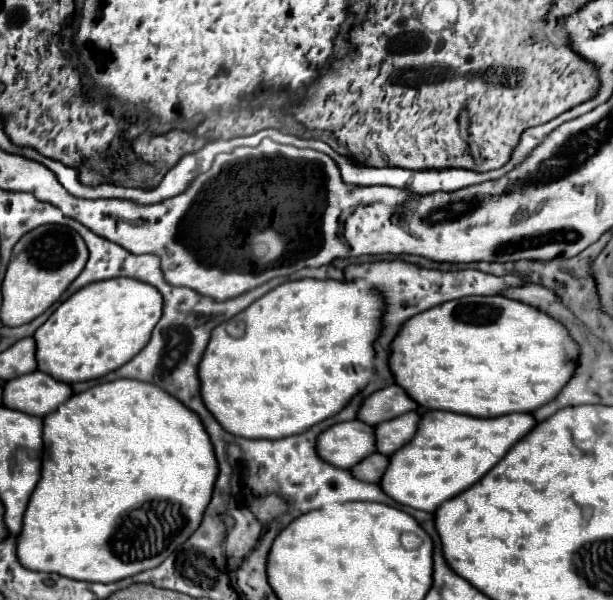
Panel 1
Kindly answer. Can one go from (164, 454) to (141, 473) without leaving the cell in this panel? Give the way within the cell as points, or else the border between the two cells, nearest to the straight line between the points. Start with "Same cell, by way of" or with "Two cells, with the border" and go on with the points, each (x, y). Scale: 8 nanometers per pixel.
Same cell, by way of (162, 473)

